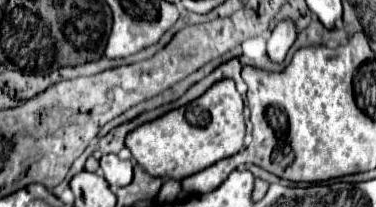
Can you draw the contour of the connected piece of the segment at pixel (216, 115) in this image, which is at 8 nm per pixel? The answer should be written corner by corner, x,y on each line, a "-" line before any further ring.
222,79
196,101
128,133
126,147
132,151
136,163
152,177
180,181
214,165
220,159
236,155
242,149
244,133
246,121
242,95
236,91
232,79

